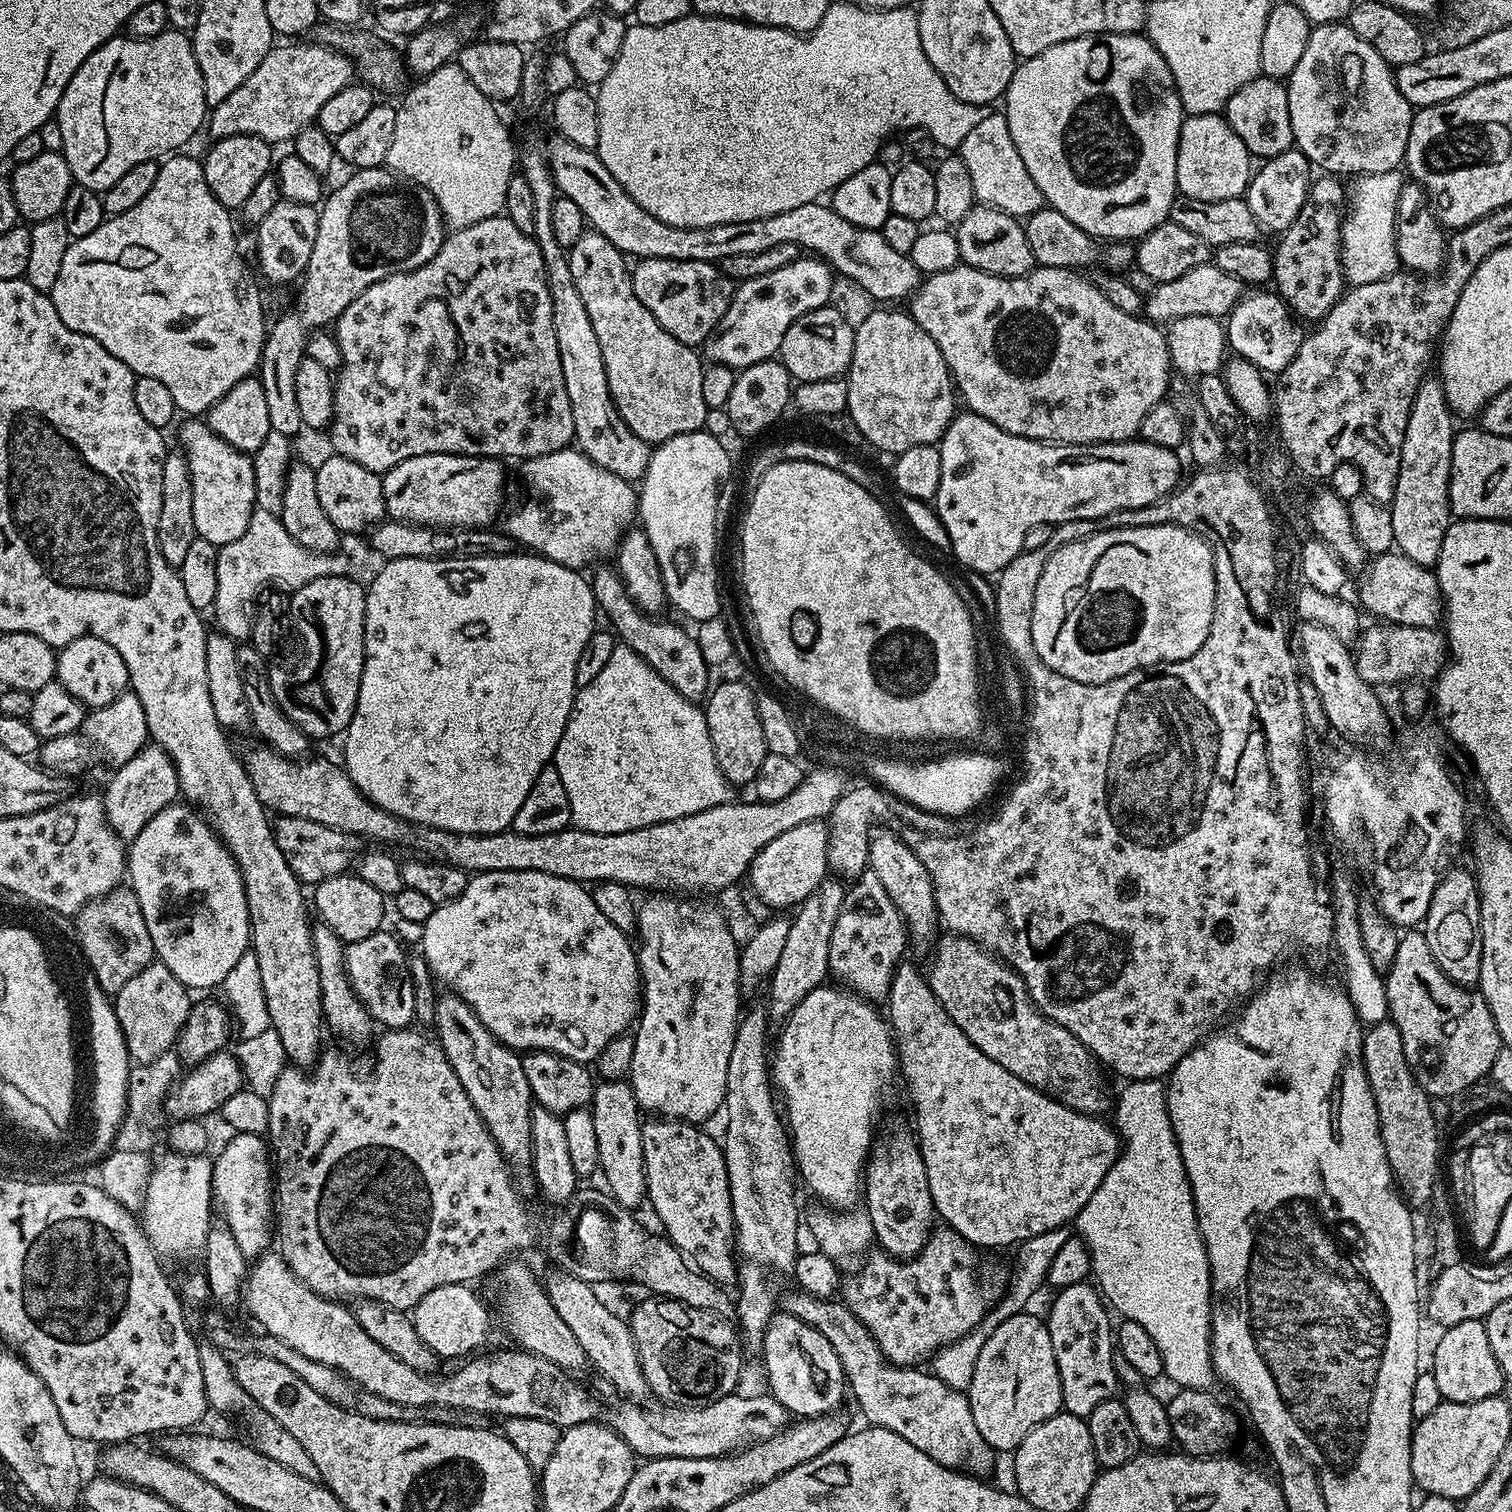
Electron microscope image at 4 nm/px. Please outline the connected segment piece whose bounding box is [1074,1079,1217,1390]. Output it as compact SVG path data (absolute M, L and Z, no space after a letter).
M1163 1079L1129 1080L1123 1086L1125 1088L1121 1090L1120 1096L1118 1092L1114 1100L1114 1117L1116 1116L1114 1124L1122 1137L1122 1155L1106 1174L1106 1178L1102 1178L1102 1186L1098 1186L1098 1190L1094 1190L1094 1198L1090 1198L1090 1202L1086 1202L1086 1206L1082 1206L1082 1210L1075 1218L1074 1228L1087 1246L1088 1251L1092 1253L1092 1276L1105 1301L1113 1309L1116 1307L1121 1312L1119 1315L1123 1319L1138 1322L1138 1326L1143 1326L1150 1333L1150 1338L1154 1338L1154 1343L1158 1345L1158 1351L1162 1354L1164 1376L1167 1379L1172 1379L1176 1386L1180 1388L1208 1390L1213 1387L1211 1385L1212 1380L1217 1379L1216 1371L1212 1369L1212 1275L1210 1274L1210 1262L1206 1254L1206 1246L1198 1226L1194 1194L1188 1181L1186 1166L1182 1162L1182 1154L1178 1150L1176 1134L1172 1129L1172 1122L1168 1113L1166 1084Z

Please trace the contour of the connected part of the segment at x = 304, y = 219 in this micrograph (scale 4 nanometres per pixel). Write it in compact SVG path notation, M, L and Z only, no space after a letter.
M281 199L270 214L255 225L256 260L260 263L260 272L272 284L288 284L303 277L310 262L310 250L314 250L314 238L318 234L320 217L317 209L310 204L298 204Z

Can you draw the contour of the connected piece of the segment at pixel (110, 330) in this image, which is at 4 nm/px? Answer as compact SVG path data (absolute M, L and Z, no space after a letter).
M172 154L160 164L158 178L154 178L154 186L138 202L138 206L130 206L117 216L110 216L104 223L94 230L94 234L86 234L82 238L72 240L66 250L66 258L62 258L62 270L58 270L58 282L54 282L50 293L54 302L54 310L58 310L58 318L70 330L78 334L86 334L94 338L118 362L126 362L130 370L137 376L146 378L158 378L170 394L174 394L174 402L181 413L189 417L196 418L207 413L209 408L213 408L216 403L230 390L230 386L238 386L247 376L253 375L259 369L260 355L264 352L264 341L266 339L266 324L264 328L264 304L260 301L260 292L252 285L252 280L248 277L248 272L244 269L244 260L240 257L240 252L236 249L236 228L232 225L233 213L214 198L210 186L206 186L206 174L204 165L199 159L192 156L180 156L184 154Z

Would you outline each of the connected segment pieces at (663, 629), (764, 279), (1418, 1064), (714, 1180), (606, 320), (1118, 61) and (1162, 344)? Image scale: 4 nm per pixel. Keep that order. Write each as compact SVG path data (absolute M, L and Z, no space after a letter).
M597 565L594 576L590 578L592 592L597 607L610 620L611 629L621 643L638 653L656 673L661 674L676 690L688 700L703 701L710 691L710 667L702 657L695 637L682 630L678 625L657 618L638 607L628 596L624 580L613 566Z
M797 262L774 270L774 274L762 274L753 280L745 280L733 291L732 301L716 329L708 335L702 352L713 365L724 364L739 370L749 368L763 360L773 359L786 338L786 330L806 314L825 307L832 296L833 269L823 262L804 264Z
M1408 930L1399 937L1393 962L1386 969L1384 985L1388 995L1388 1015L1398 1026L1398 1034L1402 1034L1402 1050L1406 1050L1406 1062L1410 1062L1414 1078L1424 1087L1429 1097L1453 1096L1471 1084L1481 1083L1491 1073L1502 1041L1490 1006L1479 991L1455 984L1438 966L1438 962L1434 962L1434 954L1430 954L1430 946L1426 946L1423 931Z
M648 1118L642 1124L642 1154L644 1155L644 1177L646 1178L647 1203L652 1203L652 1208L656 1211L656 1216L660 1219L660 1224L664 1227L663 1235L672 1241L673 1246L705 1276L716 1281L717 1284L727 1285L727 1280L734 1276L734 1225L732 1222L732 1199L730 1198L730 1186L728 1185L728 1175L726 1174L726 1162L724 1161L724 1150L719 1139L716 1140L708 1132L703 1132L703 1127L695 1124L688 1124L685 1120L675 1118Z
M585 230L582 238L578 238L578 242L567 249L567 254L574 286L578 286L578 294L586 305L586 314L590 314L598 346L602 346L602 362L606 362L606 378L612 400L626 426L630 426L630 430L634 430L634 434L638 434L638 438L642 438L649 446L659 446L675 436L699 433L703 429L700 427L704 419L710 416L710 409L702 398L702 378L706 368L704 364L700 365L701 353L695 347L678 342L674 334L662 330L658 318L654 318L654 314L650 314L650 310L638 302L629 261L624 253L602 238L600 232Z
M1102 32L1094 36L1080 36L1077 40L1067 40L1050 46L1037 56L1021 59L1010 78L1010 86L1002 97L1002 111L1008 119L1010 138L1014 138L1014 146L1018 146L1018 154L1022 157L1022 162L1026 162L1026 170L1030 178L1034 178L1034 186L1038 186L1038 190L1043 194L1047 207L1058 210L1058 214L1066 214L1066 218L1070 218L1074 226L1086 230L1086 234L1104 242L1136 242L1171 217L1172 203L1176 201L1178 195L1176 147L1186 109L1180 101L1176 83L1170 74L1170 66L1166 66L1166 58L1158 54L1158 50L1149 42L1147 35L1131 32Z
M961 262L955 268L928 276L912 293L911 304L910 315L918 326L922 326L922 330L926 330L926 334L930 334L930 338L934 338L934 346L938 346L948 371L952 373L955 391L962 397L963 403L965 400L971 411L1015 436L1054 444L1119 444L1122 440L1133 439L1139 433L1142 418L1146 418L1146 414L1150 414L1150 410L1154 410L1154 406L1161 404L1169 395L1174 369L1168 353L1167 335L1161 329L1160 333L1153 321L1118 310L1118 306L1112 305L1110 298L1106 298L1106 294L1102 294L1102 290L1098 290L1087 275L1071 268L1037 266L1024 276L995 276Z

